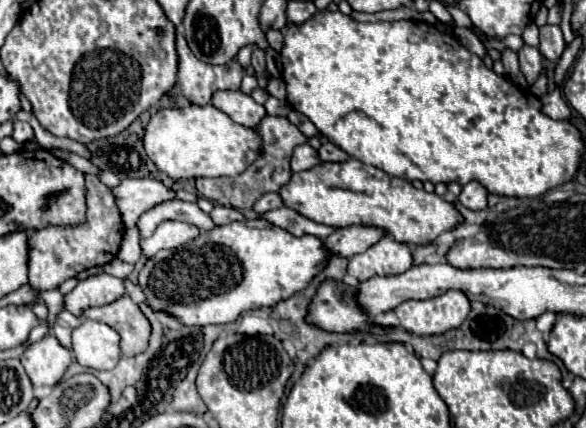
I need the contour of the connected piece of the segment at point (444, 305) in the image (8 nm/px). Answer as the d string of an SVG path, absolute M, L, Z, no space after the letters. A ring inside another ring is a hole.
M447 291L439 297L425 301L405 301L395 313L399 325L417 335L441 335L459 327L469 313L469 299L463 291Z

